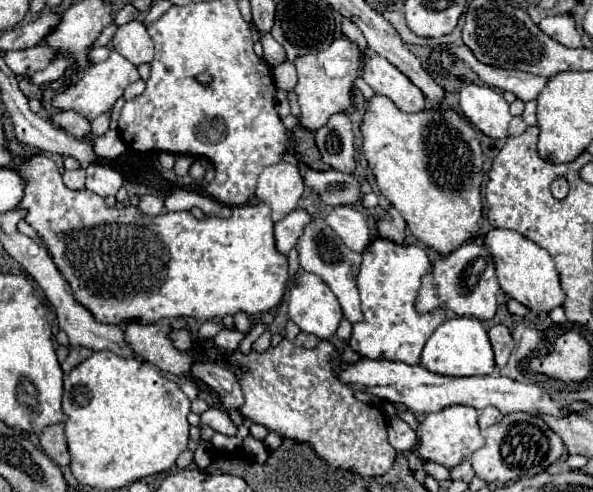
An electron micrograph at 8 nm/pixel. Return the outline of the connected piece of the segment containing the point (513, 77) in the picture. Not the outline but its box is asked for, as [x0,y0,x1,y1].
[449,43,547,103]

